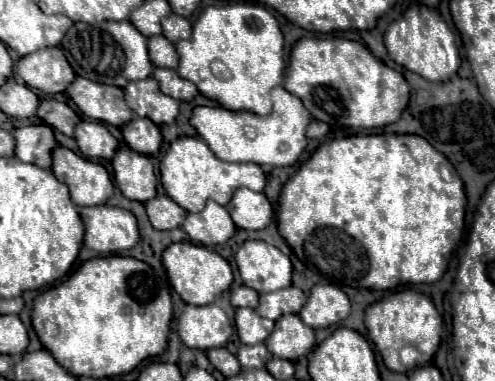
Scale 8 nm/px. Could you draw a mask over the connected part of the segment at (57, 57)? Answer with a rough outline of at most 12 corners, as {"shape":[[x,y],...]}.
{"shape":[[61,48],[21,58],[17,72],[29,88],[61,94],[75,72]]}

